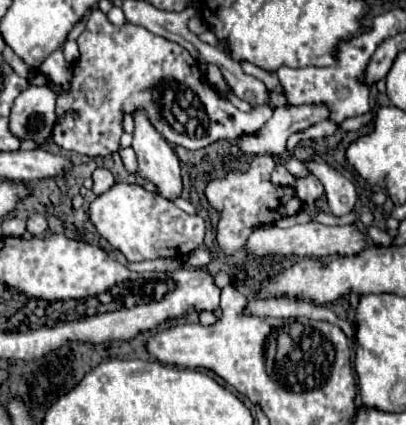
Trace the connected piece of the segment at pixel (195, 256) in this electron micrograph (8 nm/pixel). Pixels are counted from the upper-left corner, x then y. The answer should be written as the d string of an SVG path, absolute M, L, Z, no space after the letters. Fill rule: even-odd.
M205 247L196 249L193 253L185 257L184 264L188 267L202 268L207 266L211 261L210 252Z

